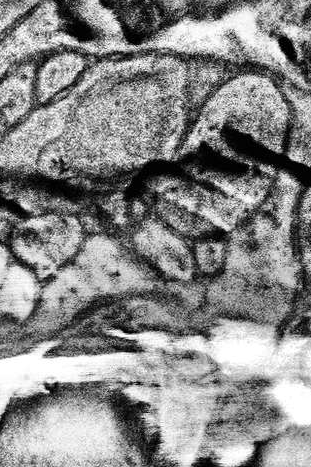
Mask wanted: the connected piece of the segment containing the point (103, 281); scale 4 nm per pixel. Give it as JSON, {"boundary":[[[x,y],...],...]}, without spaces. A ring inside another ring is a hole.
{"boundary":[[[109,231],[106,232],[98,232],[95,234],[87,235],[86,241],[84,242],[84,246],[80,250],[80,254],[76,254],[76,258],[72,258],[72,262],[68,262],[68,266],[64,266],[64,270],[60,270],[60,274],[56,274],[56,278],[52,278],[51,280],[45,281],[42,285],[42,297],[40,298],[40,306],[36,310],[36,314],[34,315],[34,323],[32,325],[33,331],[38,331],[37,335],[42,338],[49,338],[51,336],[57,336],[59,334],[65,333],[67,330],[65,328],[70,328],[74,323],[77,322],[78,319],[81,318],[85,312],[90,312],[93,310],[97,304],[106,304],[109,300],[118,300],[117,302],[125,302],[131,298],[154,298],[159,295],[158,291],[164,287],[164,281],[161,276],[158,275],[157,272],[154,271],[153,268],[147,266],[139,257],[135,256],[133,251],[125,243],[123,245],[120,241],[117,240],[114,235]]]}

